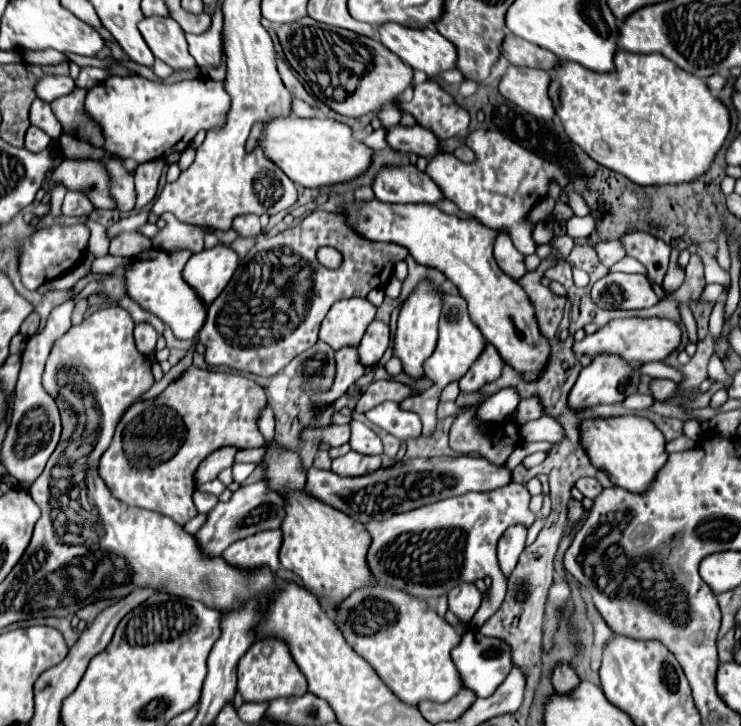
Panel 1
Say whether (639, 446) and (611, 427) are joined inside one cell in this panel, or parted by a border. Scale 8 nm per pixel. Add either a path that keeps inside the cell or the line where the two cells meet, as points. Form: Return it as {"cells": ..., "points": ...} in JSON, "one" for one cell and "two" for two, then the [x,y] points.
{"cells":"one","points":[[624,438]]}

